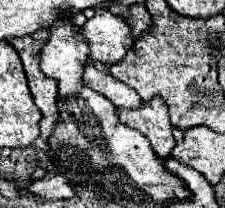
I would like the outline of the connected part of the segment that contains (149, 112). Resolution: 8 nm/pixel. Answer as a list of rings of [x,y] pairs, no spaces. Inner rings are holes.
[[[153,96],[149,102],[141,102],[137,110],[117,108],[117,114],[123,124],[139,130],[149,140],[159,158],[169,156],[175,146],[175,138],[171,134],[173,126],[169,122],[167,104],[161,96]]]

